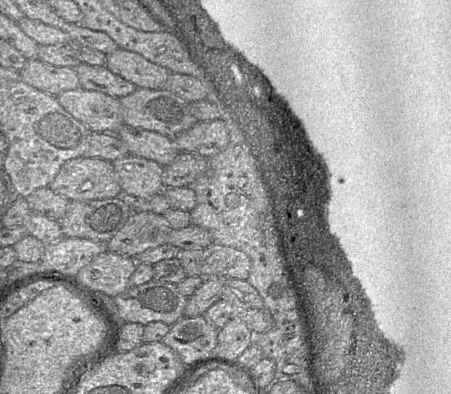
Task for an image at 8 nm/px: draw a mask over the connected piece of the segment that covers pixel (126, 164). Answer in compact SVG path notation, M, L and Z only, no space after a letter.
M127 154L112 163L122 194L128 199L149 197L163 190L163 167L155 161Z

